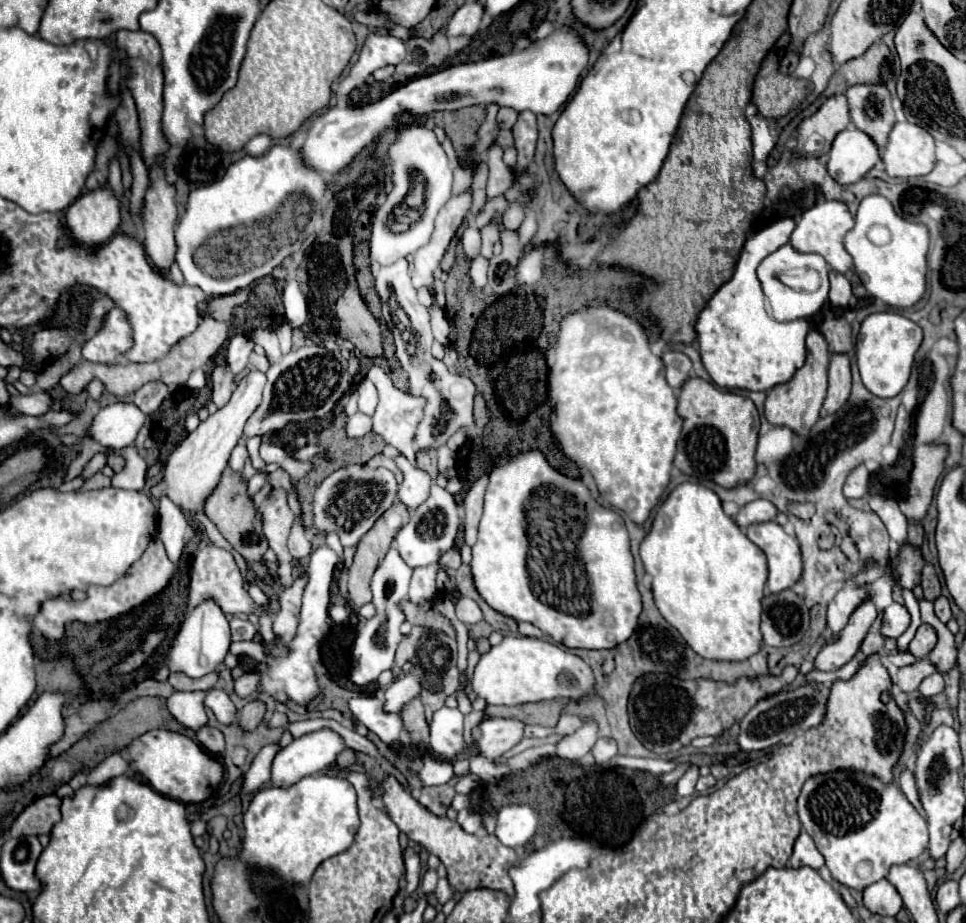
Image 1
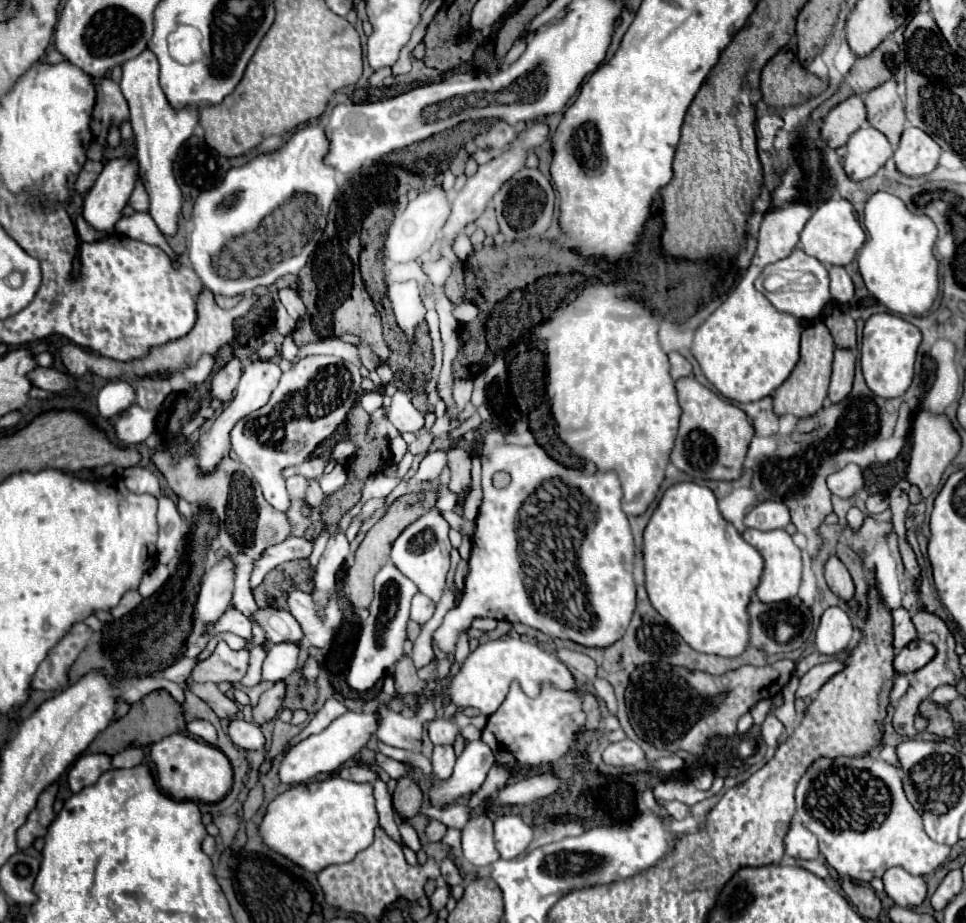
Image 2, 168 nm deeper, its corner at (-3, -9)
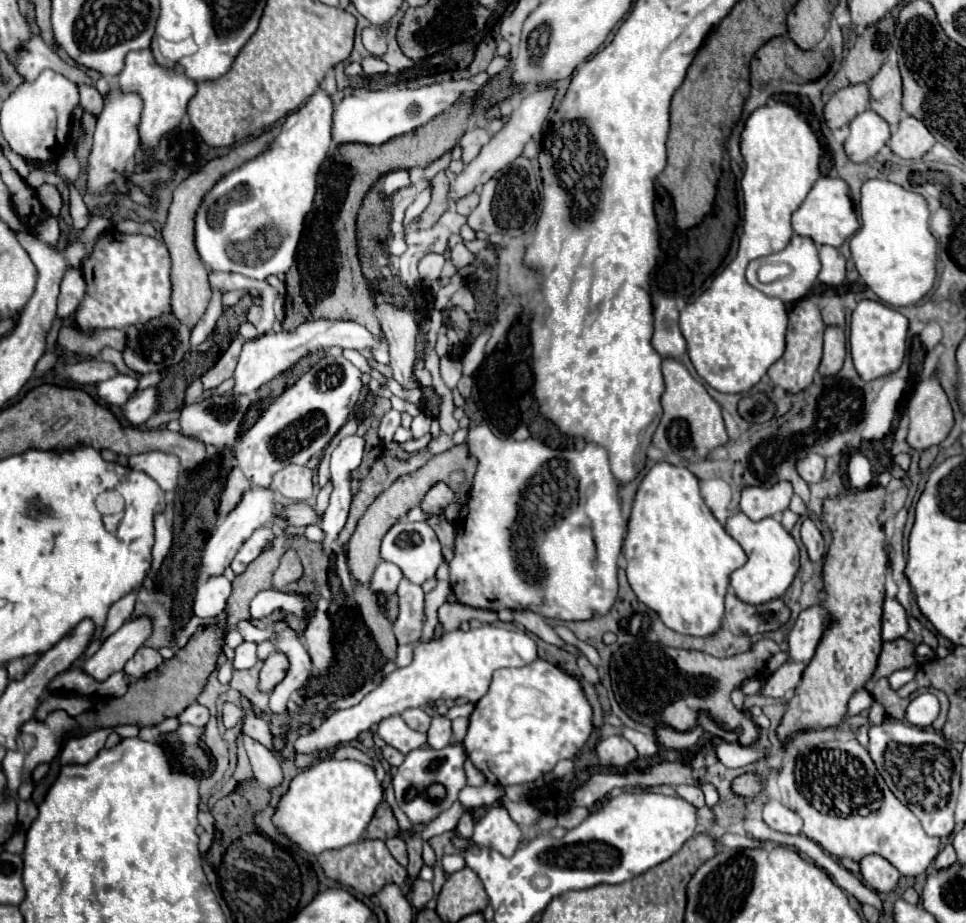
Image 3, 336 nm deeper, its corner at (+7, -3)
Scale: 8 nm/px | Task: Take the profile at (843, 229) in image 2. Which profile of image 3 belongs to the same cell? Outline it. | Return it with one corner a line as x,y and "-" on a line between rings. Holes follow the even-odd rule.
820,177
810,189
802,207
792,215
792,229
802,237
810,237
816,245
840,247
858,229
858,219
848,197
848,185
842,179

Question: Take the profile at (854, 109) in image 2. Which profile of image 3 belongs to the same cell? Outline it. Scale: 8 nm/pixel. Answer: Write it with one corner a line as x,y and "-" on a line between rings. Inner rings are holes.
848,85
840,91
836,91
830,101
824,107
824,119
830,131
840,129
842,125
848,125
856,115
864,113
868,109
868,85

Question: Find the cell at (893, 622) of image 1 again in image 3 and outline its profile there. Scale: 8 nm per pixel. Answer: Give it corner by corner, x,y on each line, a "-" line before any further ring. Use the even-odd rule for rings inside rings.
886,599
882,617
882,639
894,641
904,637
906,631
908,631
908,619
904,607
896,599

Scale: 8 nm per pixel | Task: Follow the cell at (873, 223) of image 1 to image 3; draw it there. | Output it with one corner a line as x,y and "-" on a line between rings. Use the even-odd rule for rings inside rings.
870,179
862,185
860,199
860,229
850,239
852,261
858,269
858,282
874,291
880,301
892,307
906,307
918,303
934,285
936,279
936,239
928,231
928,207
922,195
902,189
896,183

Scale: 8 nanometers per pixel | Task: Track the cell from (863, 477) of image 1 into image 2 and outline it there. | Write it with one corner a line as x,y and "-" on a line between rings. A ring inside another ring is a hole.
850,463
844,469
834,471
832,475
826,477
828,489
838,497
852,497
862,487
862,483
864,483
862,469
854,463

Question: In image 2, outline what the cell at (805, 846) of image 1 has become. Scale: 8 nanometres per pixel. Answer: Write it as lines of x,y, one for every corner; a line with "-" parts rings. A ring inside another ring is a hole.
790,823
788,833
784,837
784,851
788,857
794,859
816,859
820,855
816,835
800,823

